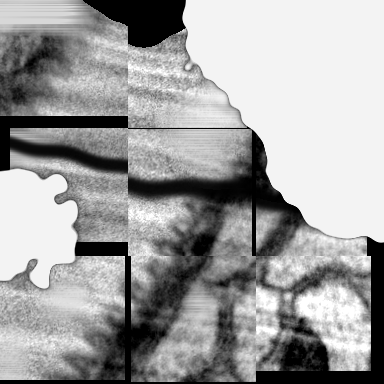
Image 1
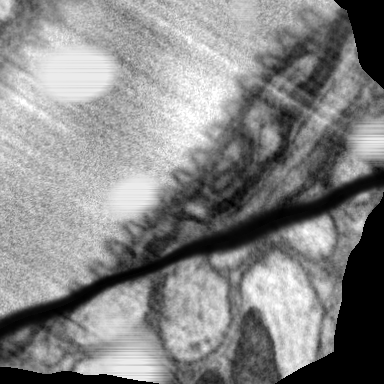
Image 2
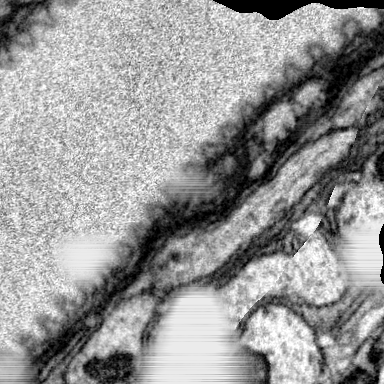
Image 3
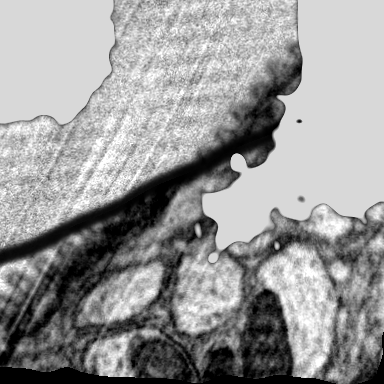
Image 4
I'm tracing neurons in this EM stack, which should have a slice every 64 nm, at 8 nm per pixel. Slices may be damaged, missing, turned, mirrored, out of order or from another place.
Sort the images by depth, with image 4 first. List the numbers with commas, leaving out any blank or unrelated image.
4, 2, 1, 3

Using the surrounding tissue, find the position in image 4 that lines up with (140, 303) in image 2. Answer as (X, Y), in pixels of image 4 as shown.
(155, 281)

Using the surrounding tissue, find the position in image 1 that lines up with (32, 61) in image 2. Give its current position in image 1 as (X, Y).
(65, 94)

